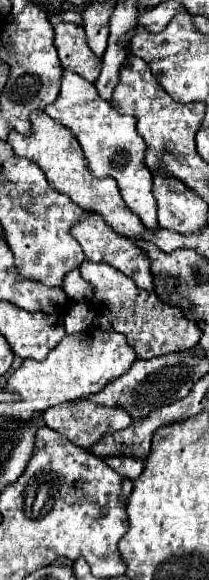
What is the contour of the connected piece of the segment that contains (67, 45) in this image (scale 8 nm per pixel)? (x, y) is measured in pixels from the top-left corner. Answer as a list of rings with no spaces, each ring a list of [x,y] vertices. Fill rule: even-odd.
[[[73,23],[55,25],[55,47],[63,69],[75,71],[91,83],[99,77],[101,61],[93,55],[93,51],[89,51],[89,45],[85,43],[83,25]]]

